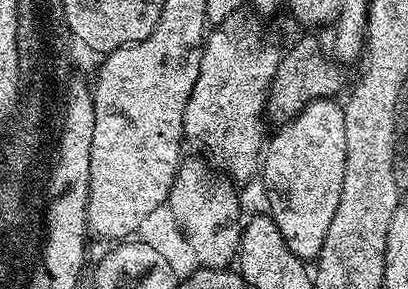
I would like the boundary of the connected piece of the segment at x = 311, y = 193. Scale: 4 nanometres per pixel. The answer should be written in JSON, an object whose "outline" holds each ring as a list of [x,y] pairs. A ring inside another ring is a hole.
{"outline":[[[325,98],[307,104],[289,124],[281,125],[276,137],[269,139],[262,156],[262,176],[264,188],[268,191],[268,204],[272,220],[281,231],[282,238],[298,259],[312,262],[326,242],[326,230],[330,230],[330,221],[334,219],[334,210],[342,198],[342,174],[346,170],[346,122],[344,109],[335,99]]]}

